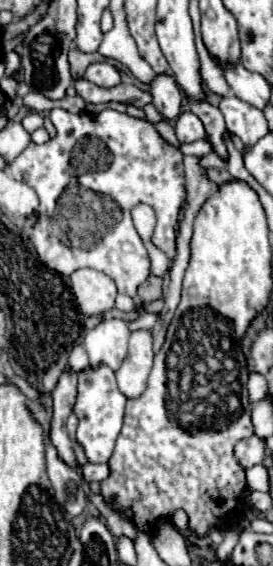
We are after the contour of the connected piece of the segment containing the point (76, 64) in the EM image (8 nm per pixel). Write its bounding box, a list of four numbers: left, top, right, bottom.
[69,50,103,80]

